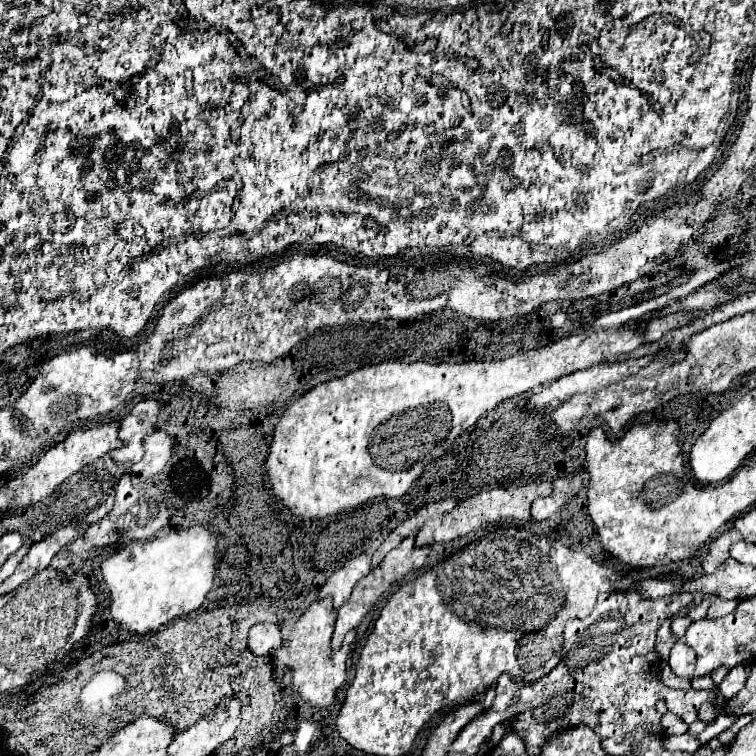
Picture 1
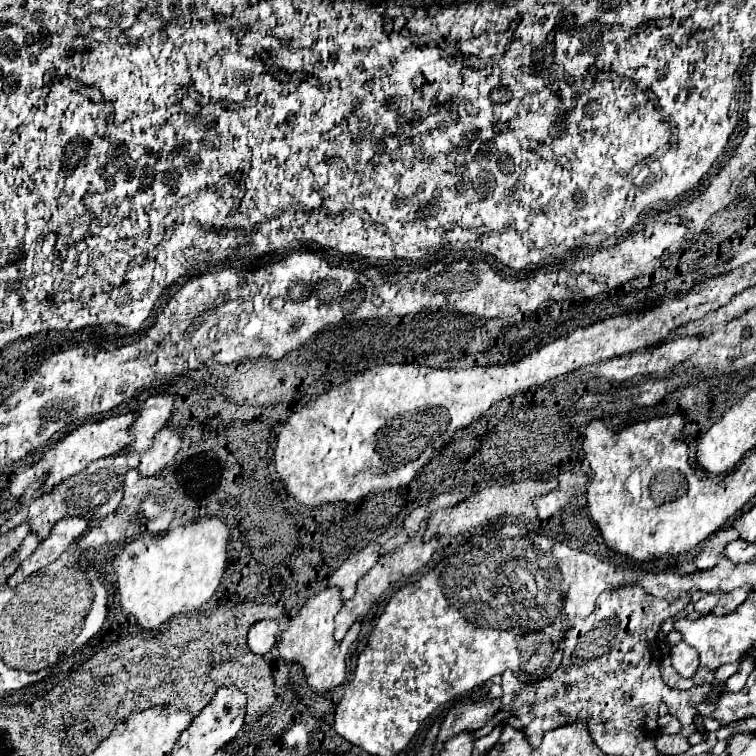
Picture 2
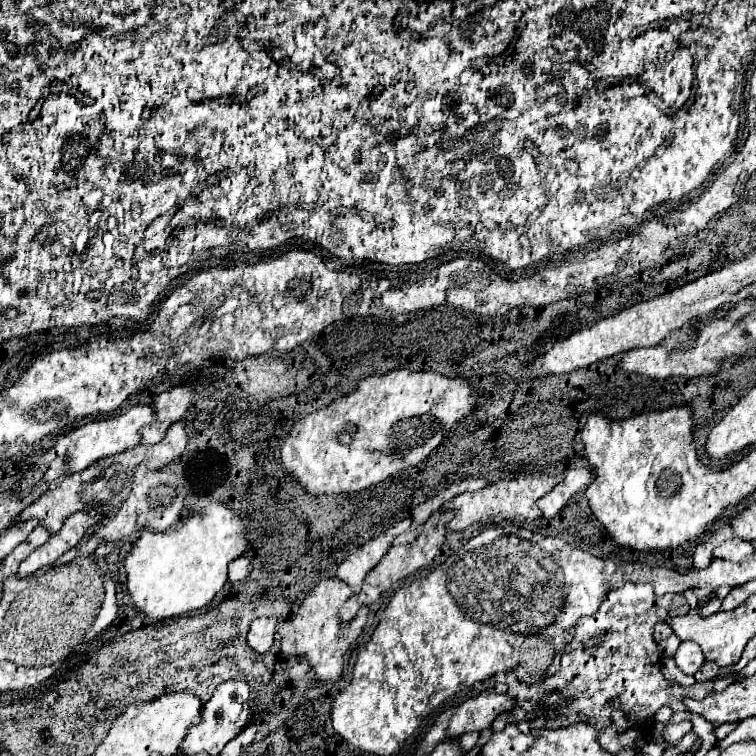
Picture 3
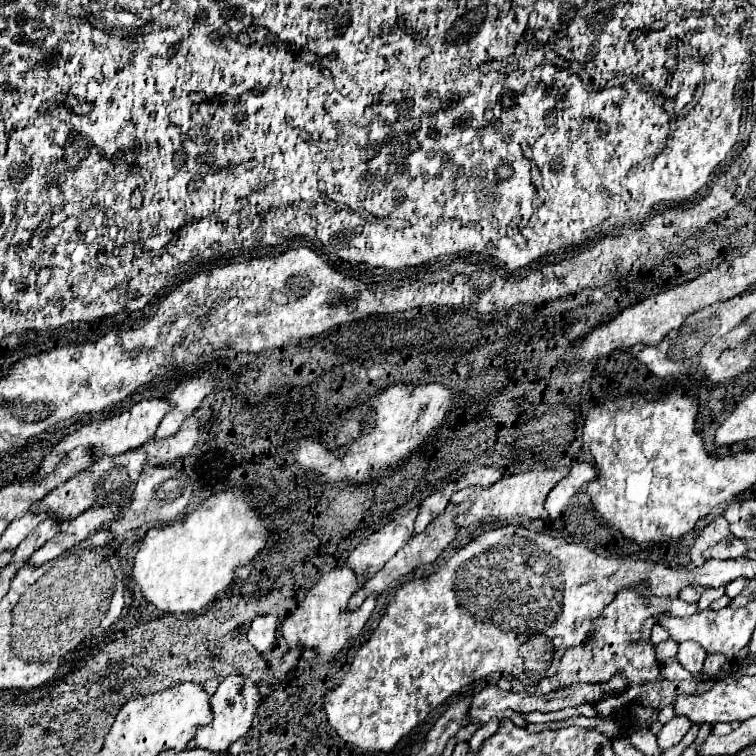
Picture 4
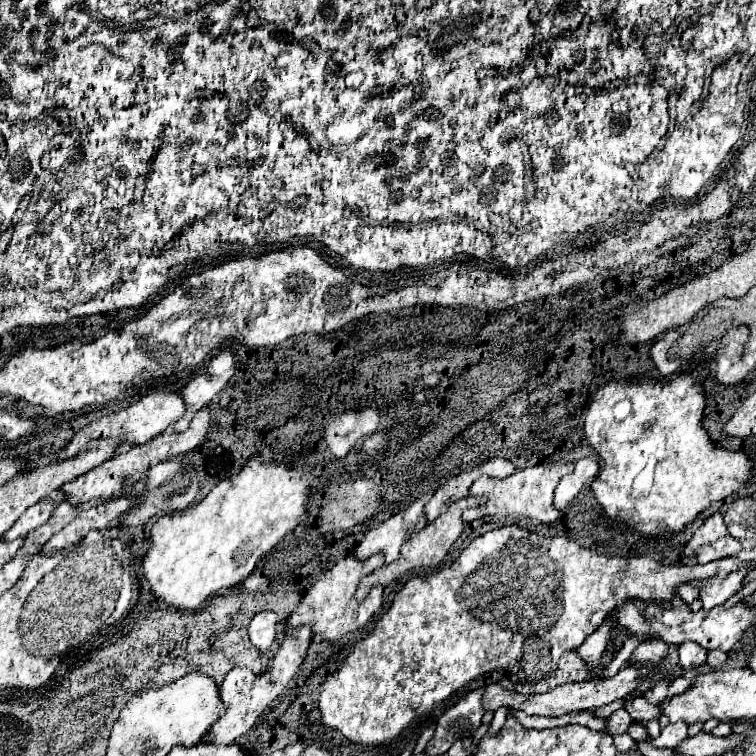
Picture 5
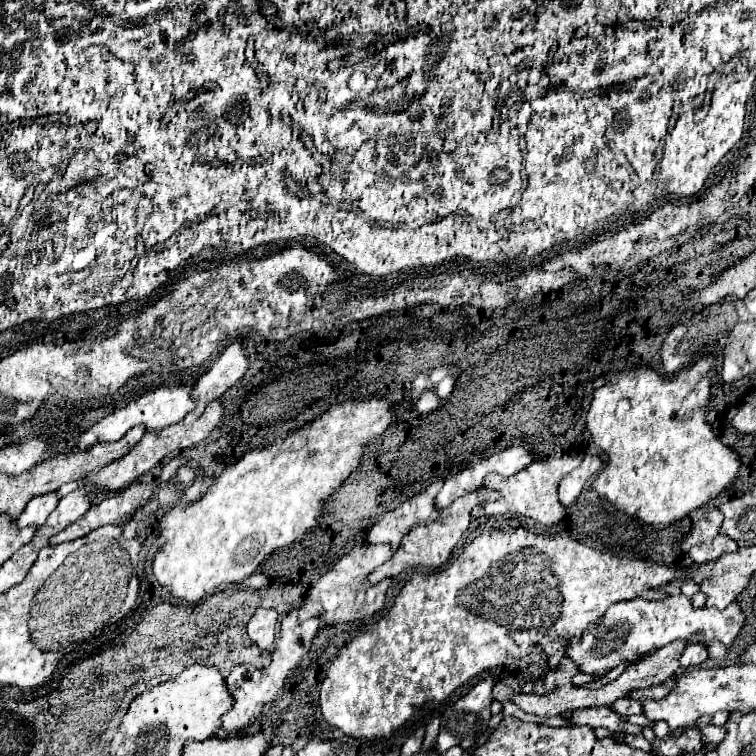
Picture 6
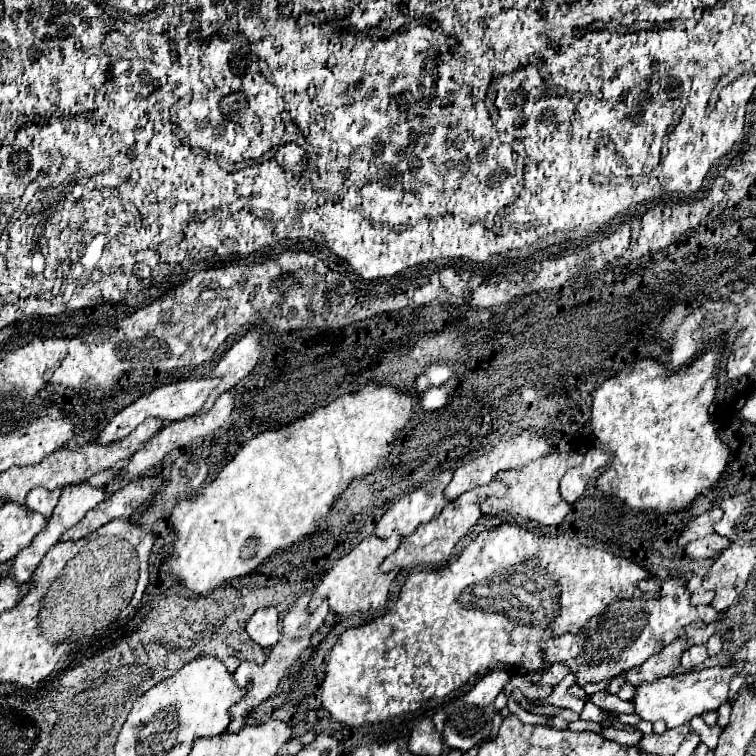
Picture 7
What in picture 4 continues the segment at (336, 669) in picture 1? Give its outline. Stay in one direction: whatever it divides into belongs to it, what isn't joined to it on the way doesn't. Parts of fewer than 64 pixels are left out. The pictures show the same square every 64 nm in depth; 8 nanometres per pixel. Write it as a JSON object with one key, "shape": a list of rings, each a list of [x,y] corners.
{"shape":[[[348,564],[338,566],[332,572],[324,574],[314,584],[314,588],[310,588],[302,604],[292,614],[288,614],[282,624],[282,634],[284,634],[288,648],[294,648],[294,646],[314,648],[322,662],[334,660],[334,656],[338,656],[338,652],[345,650],[348,642],[360,634],[372,610],[376,608],[378,594],[370,594],[358,610],[354,612],[348,610],[348,600],[356,590],[360,590],[360,582],[356,580],[356,572]]]}

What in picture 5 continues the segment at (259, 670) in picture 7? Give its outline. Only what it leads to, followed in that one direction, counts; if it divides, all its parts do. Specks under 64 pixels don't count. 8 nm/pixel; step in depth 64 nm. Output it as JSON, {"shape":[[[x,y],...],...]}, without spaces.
{"shape":[[[288,624],[284,626],[284,640],[280,642],[280,648],[272,660],[272,666],[268,672],[264,674],[254,674],[252,670],[248,668],[234,668],[226,680],[220,684],[220,694],[222,694],[222,700],[224,700],[224,706],[226,706],[226,712],[220,720],[216,720],[214,728],[208,732],[208,736],[202,740],[202,742],[212,742],[212,744],[230,744],[232,740],[238,740],[240,736],[244,736],[256,722],[256,718],[270,706],[270,702],[274,698],[280,696],[280,692],[286,688],[288,680],[298,672],[300,664],[304,662],[304,656],[308,654],[308,646],[312,642],[312,626],[310,624],[304,624],[300,626],[298,630],[298,636],[290,636],[288,632]]]}

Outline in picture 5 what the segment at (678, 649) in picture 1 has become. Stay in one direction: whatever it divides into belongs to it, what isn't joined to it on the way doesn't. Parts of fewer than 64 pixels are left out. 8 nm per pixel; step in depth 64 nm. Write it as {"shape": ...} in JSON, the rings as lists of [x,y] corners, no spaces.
{"shape":[[[684,642],[680,646],[680,666],[684,670],[692,670],[692,668],[700,668],[702,664],[706,664],[706,650],[700,648],[698,644]]]}

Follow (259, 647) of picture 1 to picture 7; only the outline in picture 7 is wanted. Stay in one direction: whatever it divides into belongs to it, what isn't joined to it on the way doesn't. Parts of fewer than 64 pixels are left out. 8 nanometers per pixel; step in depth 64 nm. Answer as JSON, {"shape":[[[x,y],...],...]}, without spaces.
{"shape":[[[260,608],[256,610],[250,620],[246,622],[246,632],[254,642],[258,642],[262,648],[270,648],[278,644],[280,630],[278,630],[278,610],[276,608]]]}

